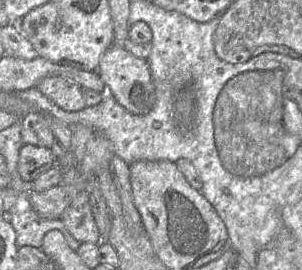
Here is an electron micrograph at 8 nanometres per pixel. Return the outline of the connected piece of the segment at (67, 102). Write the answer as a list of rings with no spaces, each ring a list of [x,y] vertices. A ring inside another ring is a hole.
[[[61,76],[45,77],[35,87],[65,111],[75,112],[86,107],[81,86]]]

